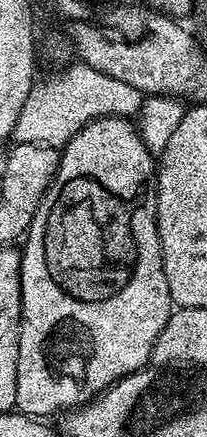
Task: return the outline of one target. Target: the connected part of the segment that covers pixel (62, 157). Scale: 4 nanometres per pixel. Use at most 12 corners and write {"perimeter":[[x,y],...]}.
{"perimeter":[[129,118],[59,155],[21,246],[18,413],[140,370],[173,313]]}

